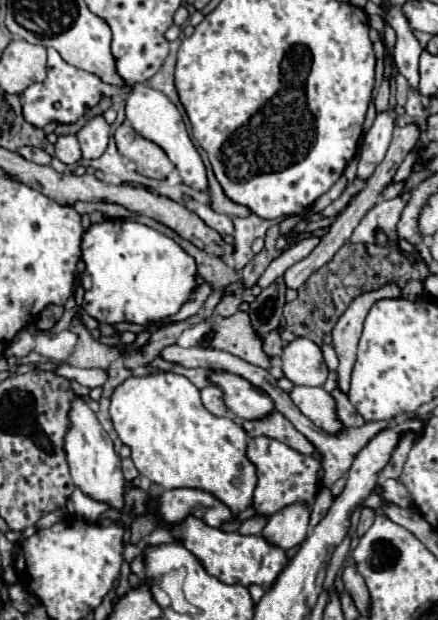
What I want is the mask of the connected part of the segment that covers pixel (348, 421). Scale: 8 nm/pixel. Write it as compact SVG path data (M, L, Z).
M335 389L331 395L333 395L335 405L337 405L337 419L339 419L345 427L361 427L361 425L365 423L363 417L351 407L347 395L343 395L339 389Z

